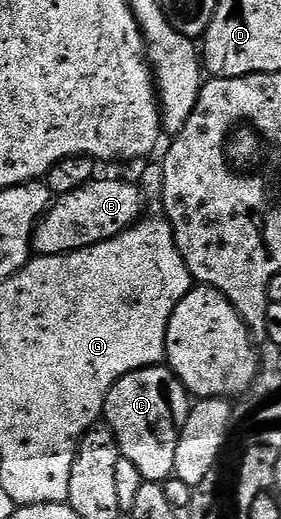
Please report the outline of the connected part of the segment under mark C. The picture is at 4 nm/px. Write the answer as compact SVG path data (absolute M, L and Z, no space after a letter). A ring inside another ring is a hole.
M158 364L122 378L109 391L102 417L116 436L121 457L130 459L145 481L163 483L174 474L174 454L178 452L181 426L178 418L189 405L190 394L176 374L163 364Z

